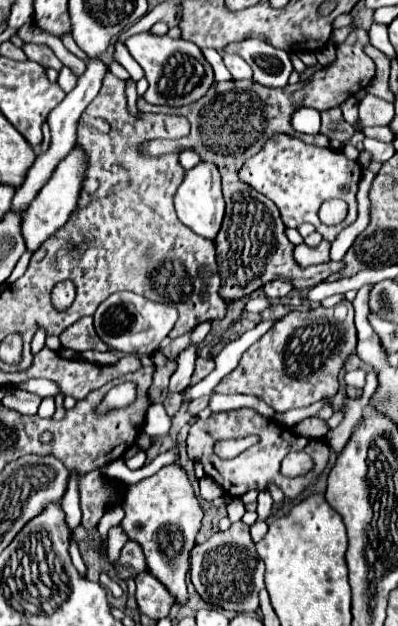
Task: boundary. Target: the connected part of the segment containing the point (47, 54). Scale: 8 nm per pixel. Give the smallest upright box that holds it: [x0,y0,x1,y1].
[22,44,60,70]

